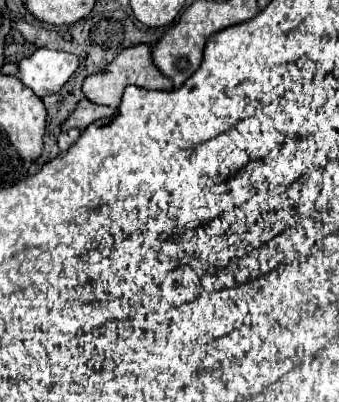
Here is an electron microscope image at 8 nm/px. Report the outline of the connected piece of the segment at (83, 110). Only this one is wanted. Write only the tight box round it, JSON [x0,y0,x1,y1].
[63,99,115,131]

